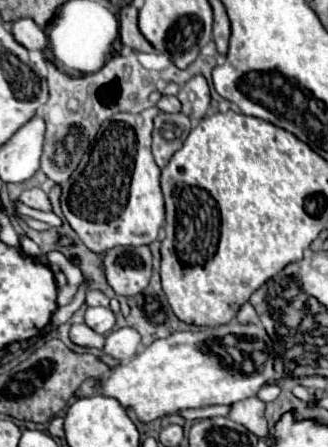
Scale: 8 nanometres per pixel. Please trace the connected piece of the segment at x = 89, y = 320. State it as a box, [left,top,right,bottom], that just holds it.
[85,308,115,334]

